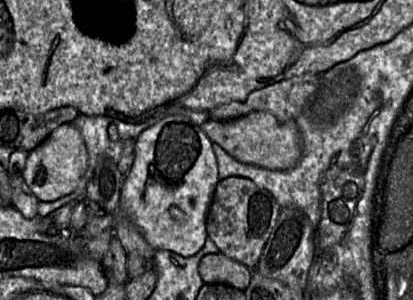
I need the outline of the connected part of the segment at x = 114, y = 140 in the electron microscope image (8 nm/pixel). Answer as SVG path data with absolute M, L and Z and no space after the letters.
M171 107L158 114L155 114L148 118L147 120L141 123L127 123L115 118L111 118L108 116L87 116L84 114L79 113L78 116L71 121L70 123L73 124L78 130L80 131L82 138L84 140L87 152L88 152L88 165L87 169L81 178L77 188L70 194L59 198L57 200L51 202L44 202L39 201L38 203L38 213L40 216L46 216L49 213L59 209L63 205L70 203L70 202L80 202L84 200L84 194L86 192L86 187L89 180L92 178L95 167L98 163L99 157L107 155L109 156L114 162L118 162L124 147L124 143L128 139L137 139L137 137L146 129L154 126L156 123L161 121L162 119L172 116L172 115L182 115L189 118L193 123L200 126L202 123L209 119L209 113L207 111L196 111L191 110L185 107Z

